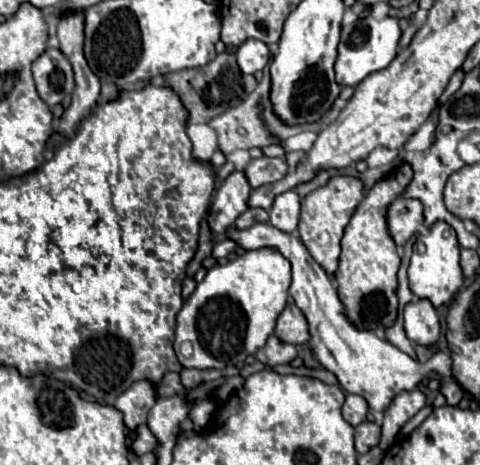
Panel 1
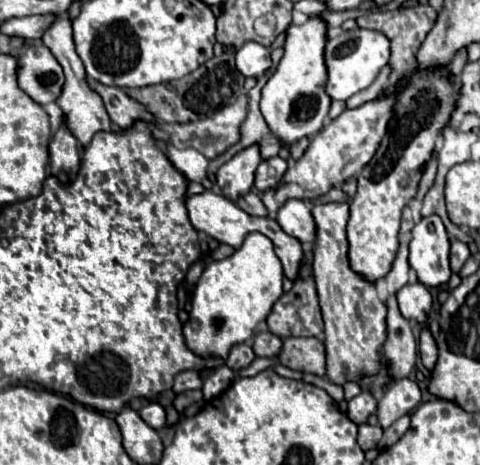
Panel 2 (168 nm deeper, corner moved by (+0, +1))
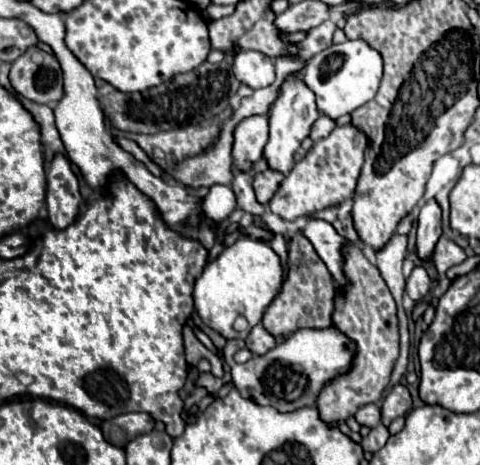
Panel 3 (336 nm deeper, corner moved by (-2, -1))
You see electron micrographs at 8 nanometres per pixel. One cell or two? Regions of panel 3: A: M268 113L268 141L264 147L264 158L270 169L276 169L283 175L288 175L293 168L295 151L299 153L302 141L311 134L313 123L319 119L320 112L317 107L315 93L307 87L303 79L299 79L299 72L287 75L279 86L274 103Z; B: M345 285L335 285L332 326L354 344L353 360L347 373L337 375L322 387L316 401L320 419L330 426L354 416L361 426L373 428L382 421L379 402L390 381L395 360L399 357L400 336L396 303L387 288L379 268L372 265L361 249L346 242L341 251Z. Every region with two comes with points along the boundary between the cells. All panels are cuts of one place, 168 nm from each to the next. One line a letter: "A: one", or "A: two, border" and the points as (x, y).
A: one
B: two, border (378, 404), (373, 402), (363, 404), (354, 413), (354, 416)

